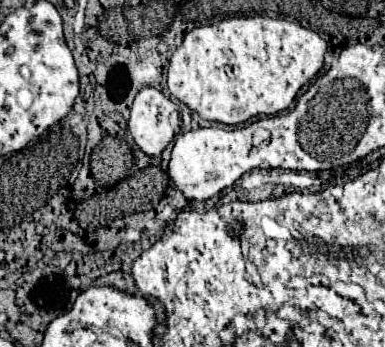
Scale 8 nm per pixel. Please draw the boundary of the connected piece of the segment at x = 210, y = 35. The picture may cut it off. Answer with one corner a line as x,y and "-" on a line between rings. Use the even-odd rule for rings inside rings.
232,16
228,20
218,20
214,24
196,26
184,36
184,42
174,50
168,68
168,92
192,112
200,114
210,122
222,124
242,124
252,116
272,116
286,110
298,90
310,82
324,66
326,42
312,30
270,16

